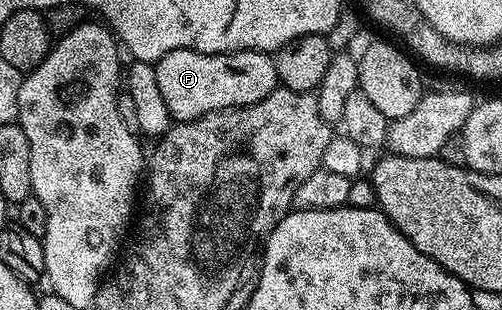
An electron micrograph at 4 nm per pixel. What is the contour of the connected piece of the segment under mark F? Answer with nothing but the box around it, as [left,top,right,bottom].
[154,49,279,123]

